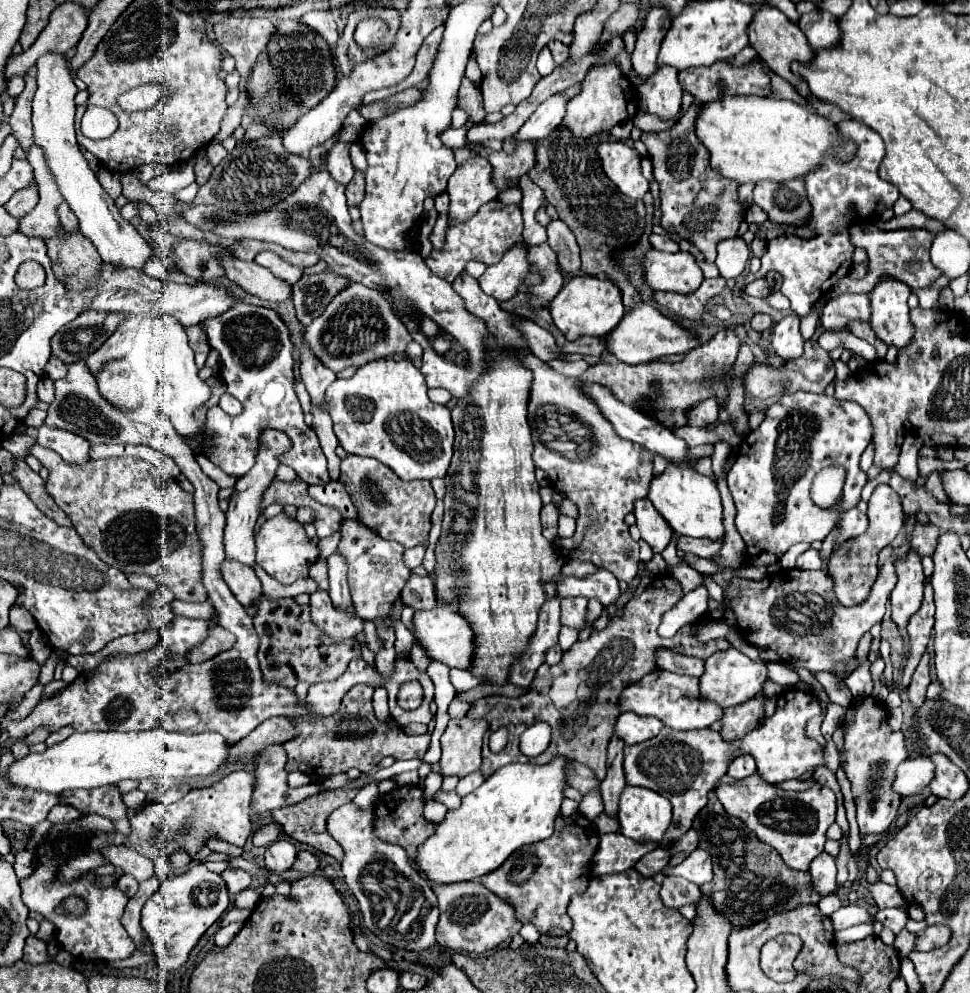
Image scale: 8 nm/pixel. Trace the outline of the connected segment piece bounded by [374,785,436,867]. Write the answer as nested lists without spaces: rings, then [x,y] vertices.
[[[402,785],[402,787],[396,787],[394,791],[384,793],[380,797],[384,797],[384,799],[380,801],[380,805],[374,807],[374,815],[376,815],[374,833],[376,833],[376,837],[386,841],[386,843],[400,845],[408,853],[410,861],[416,867],[418,845],[422,843],[422,839],[428,839],[436,831],[436,825],[426,821],[424,815],[422,815],[422,811],[424,811],[424,789],[418,787],[418,785]]]

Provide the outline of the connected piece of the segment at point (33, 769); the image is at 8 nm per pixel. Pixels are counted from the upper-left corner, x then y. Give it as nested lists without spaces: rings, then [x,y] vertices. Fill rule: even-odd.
[[[158,727],[158,729],[150,729],[150,731],[140,731],[140,733],[120,733],[120,731],[106,731],[106,733],[102,733],[102,731],[84,731],[84,733],[80,733],[80,731],[74,731],[68,739],[64,739],[64,741],[60,741],[60,743],[48,747],[44,753],[28,753],[26,757],[16,759],[14,763],[10,763],[8,769],[6,769],[4,779],[10,781],[12,787],[34,789],[34,791],[44,791],[44,793],[52,793],[52,795],[60,795],[60,793],[64,793],[64,791],[74,791],[74,789],[92,789],[92,787],[102,787],[102,785],[116,785],[116,783],[122,781],[122,779],[141,779],[138,780],[138,787],[140,787],[140,781],[144,781],[144,779],[160,779],[160,781],[168,781],[168,787],[164,787],[164,789],[168,789],[169,787],[186,784],[178,783],[178,779],[186,779],[186,775],[210,775],[212,771],[216,771],[216,769],[226,761],[226,755],[228,755],[228,745],[224,743],[222,735],[218,735],[218,733],[184,735],[184,733],[176,733],[176,731],[166,731],[166,729],[162,729],[162,727]]]

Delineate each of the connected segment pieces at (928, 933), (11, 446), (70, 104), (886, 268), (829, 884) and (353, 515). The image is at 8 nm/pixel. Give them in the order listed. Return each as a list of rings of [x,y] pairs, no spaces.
[[[934,925],[924,929],[922,933],[918,933],[918,943],[938,943],[944,945],[950,939],[950,931],[944,929],[942,925]]]
[[[12,435],[12,437],[8,437],[4,443],[2,443],[2,447],[4,449],[8,449],[14,457],[26,457],[28,455],[28,451],[30,451],[30,447],[32,447],[32,443],[36,443],[36,439],[32,437],[32,435]]]
[[[42,55],[36,63],[38,69],[38,89],[32,101],[32,125],[34,125],[34,143],[40,145],[46,153],[50,171],[56,177],[60,193],[64,195],[70,209],[80,221],[80,231],[86,239],[92,241],[102,261],[114,267],[130,267],[144,271],[148,259],[154,257],[154,249],[142,239],[136,227],[120,215],[120,209],[114,205],[114,199],[98,183],[96,173],[88,167],[88,161],[78,151],[76,133],[74,133],[74,95],[78,93],[72,75],[66,67],[64,55]]]
[[[854,225],[850,229],[850,237],[852,243],[856,247],[864,247],[868,251],[870,257],[870,271],[864,279],[860,281],[840,281],[838,285],[832,287],[828,297],[836,297],[836,295],[844,295],[844,293],[870,293],[874,289],[874,283],[884,277],[890,275],[906,285],[910,285],[912,289],[928,289],[938,277],[940,277],[940,269],[932,265],[930,261],[930,243],[934,239],[934,233],[926,231],[926,229],[896,229],[896,231],[882,231],[876,225]]]
[[[820,853],[820,857],[816,857],[810,865],[810,873],[812,873],[812,889],[816,889],[822,897],[834,893],[836,887],[836,865],[834,865],[834,857],[830,853]]]
[[[332,481],[328,485],[312,485],[312,487],[308,487],[308,495],[322,505],[338,509],[342,513],[342,519],[360,521],[356,507],[352,505],[352,501],[350,501],[350,497],[340,481]]]

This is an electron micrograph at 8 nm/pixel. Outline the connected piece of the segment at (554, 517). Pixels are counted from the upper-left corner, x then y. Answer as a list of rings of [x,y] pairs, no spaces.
[[[550,503],[544,505],[540,511],[540,521],[542,521],[542,533],[548,541],[552,541],[556,537],[556,529],[558,529],[558,509]]]

